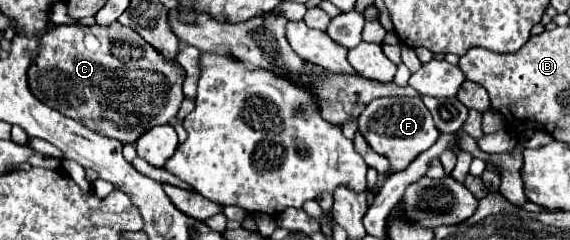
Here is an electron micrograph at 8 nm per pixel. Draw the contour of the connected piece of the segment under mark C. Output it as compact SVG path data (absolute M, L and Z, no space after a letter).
M118 21L108 27L64 25L46 33L42 37L42 51L28 69L28 81L32 93L48 107L80 121L98 135L118 139L122 143L134 143L134 139L140 139L144 131L170 123L184 101L184 69L174 59L164 59L164 55L148 45L136 31L120 25Z

